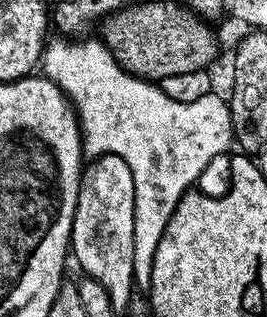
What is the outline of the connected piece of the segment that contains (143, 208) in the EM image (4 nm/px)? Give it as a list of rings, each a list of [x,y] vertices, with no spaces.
[[[55,37],[46,44],[42,54],[41,71],[52,79],[71,100],[75,114],[79,116],[79,130],[83,136],[83,154],[88,160],[100,155],[116,155],[129,165],[133,173],[133,193],[135,212],[133,213],[133,273],[135,285],[139,289],[150,288],[153,257],[157,245],[161,245],[161,233],[169,225],[177,201],[192,190],[195,178],[226,149],[232,146],[231,108],[228,100],[217,93],[210,93],[195,101],[177,101],[164,93],[159,85],[145,79],[136,79],[113,57],[113,53],[103,44],[102,38],[84,37],[72,41],[67,37]]]

